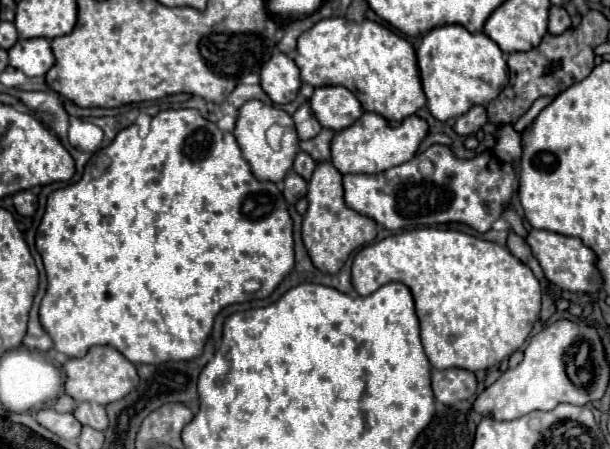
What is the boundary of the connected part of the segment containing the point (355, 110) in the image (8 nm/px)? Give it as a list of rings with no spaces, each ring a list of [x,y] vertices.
[[[344,86],[314,88],[314,94],[308,100],[308,104],[320,120],[320,124],[330,130],[348,128],[348,124],[356,122],[364,112],[356,96],[348,92],[348,88]]]

